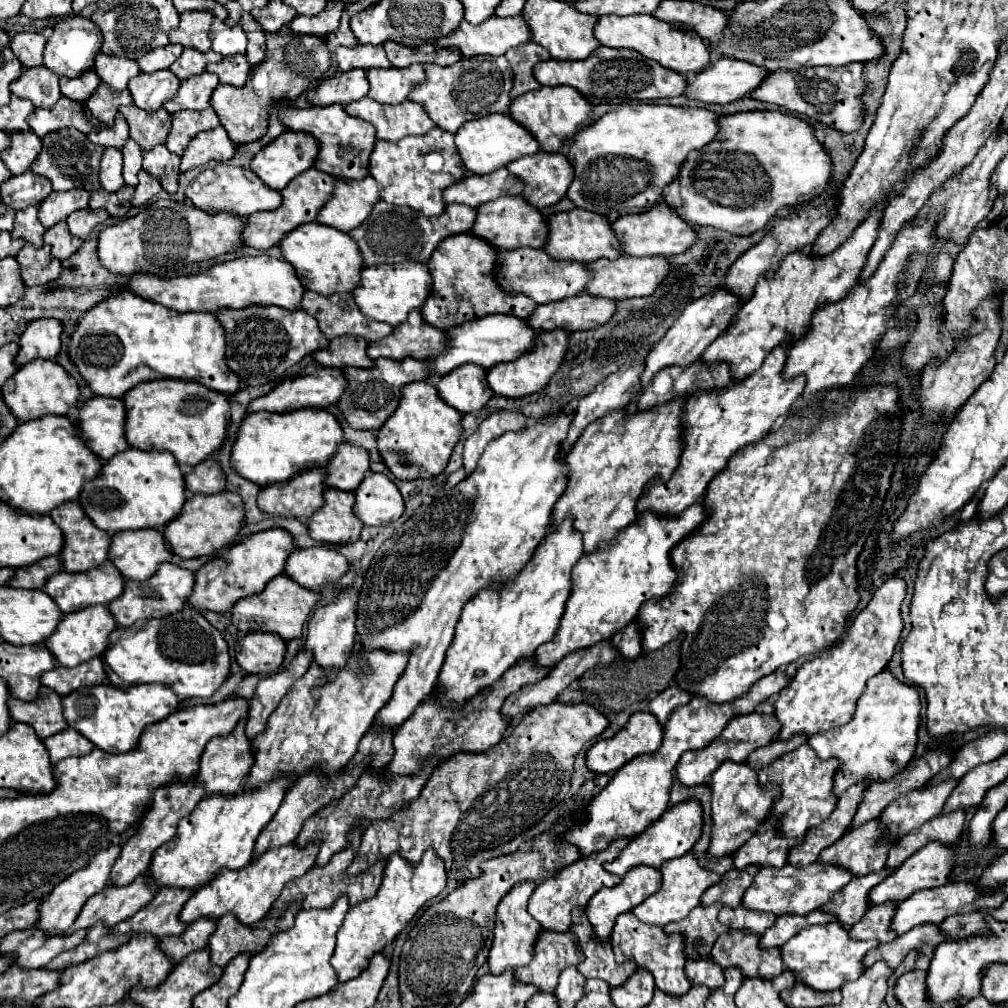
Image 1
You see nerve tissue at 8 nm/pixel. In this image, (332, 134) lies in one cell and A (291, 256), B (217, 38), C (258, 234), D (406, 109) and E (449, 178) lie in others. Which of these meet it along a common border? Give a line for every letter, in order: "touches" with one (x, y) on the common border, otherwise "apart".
A: apart
B: apart
C: touches (325, 172)
D: touches (362, 119)
E: touches (370, 156)

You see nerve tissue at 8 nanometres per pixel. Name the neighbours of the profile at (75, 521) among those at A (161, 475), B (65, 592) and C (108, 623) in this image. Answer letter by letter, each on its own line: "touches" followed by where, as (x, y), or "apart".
A: touches (90, 520)
B: touches (85, 569)
C: apart

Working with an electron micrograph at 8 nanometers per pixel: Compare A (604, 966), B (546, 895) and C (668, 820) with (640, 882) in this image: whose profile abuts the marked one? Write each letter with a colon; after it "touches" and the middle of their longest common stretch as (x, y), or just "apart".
A: touches (592, 927)
B: touches (601, 889)
C: touches (641, 865)

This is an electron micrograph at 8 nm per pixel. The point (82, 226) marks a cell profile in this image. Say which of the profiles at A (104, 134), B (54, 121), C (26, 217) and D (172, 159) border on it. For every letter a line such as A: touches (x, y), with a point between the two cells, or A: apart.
A: apart
B: apart
C: apart
D: apart

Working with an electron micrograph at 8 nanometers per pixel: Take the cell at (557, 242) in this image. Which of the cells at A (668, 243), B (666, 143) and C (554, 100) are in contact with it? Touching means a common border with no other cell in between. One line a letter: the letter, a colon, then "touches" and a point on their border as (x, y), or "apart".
A: touches (616, 237)
B: touches (593, 211)
C: apart

